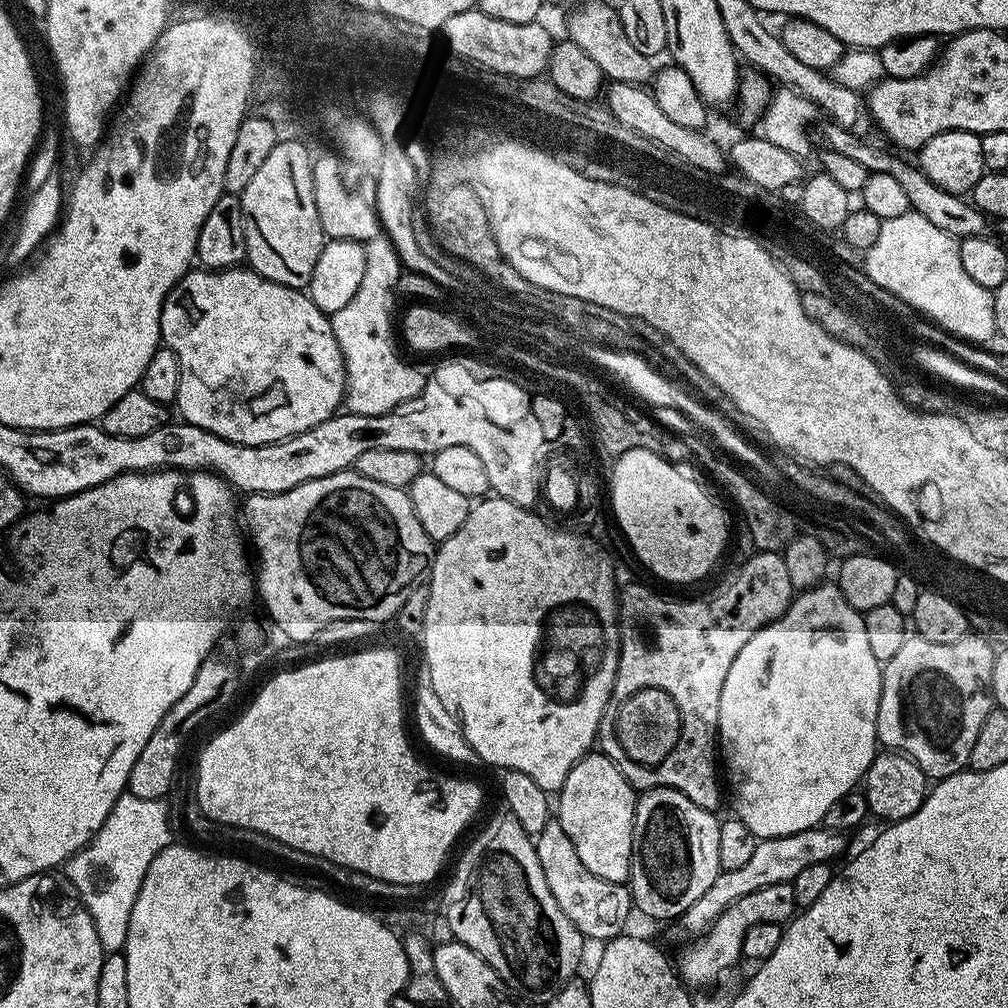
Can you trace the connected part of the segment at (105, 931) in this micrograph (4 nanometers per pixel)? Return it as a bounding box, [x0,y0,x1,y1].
[66,795,173,953]

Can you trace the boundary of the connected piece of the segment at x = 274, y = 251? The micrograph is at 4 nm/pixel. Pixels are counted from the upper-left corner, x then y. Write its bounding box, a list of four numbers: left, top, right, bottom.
[239,138,326,290]

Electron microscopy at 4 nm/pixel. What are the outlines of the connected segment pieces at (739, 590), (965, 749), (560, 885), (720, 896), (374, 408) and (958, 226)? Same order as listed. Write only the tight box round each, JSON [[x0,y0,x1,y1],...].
[[598,551,794,813],[876,634,997,781],[534,818,634,942],[678,826,845,938],[330,234,425,416],[820,122,989,241]]

